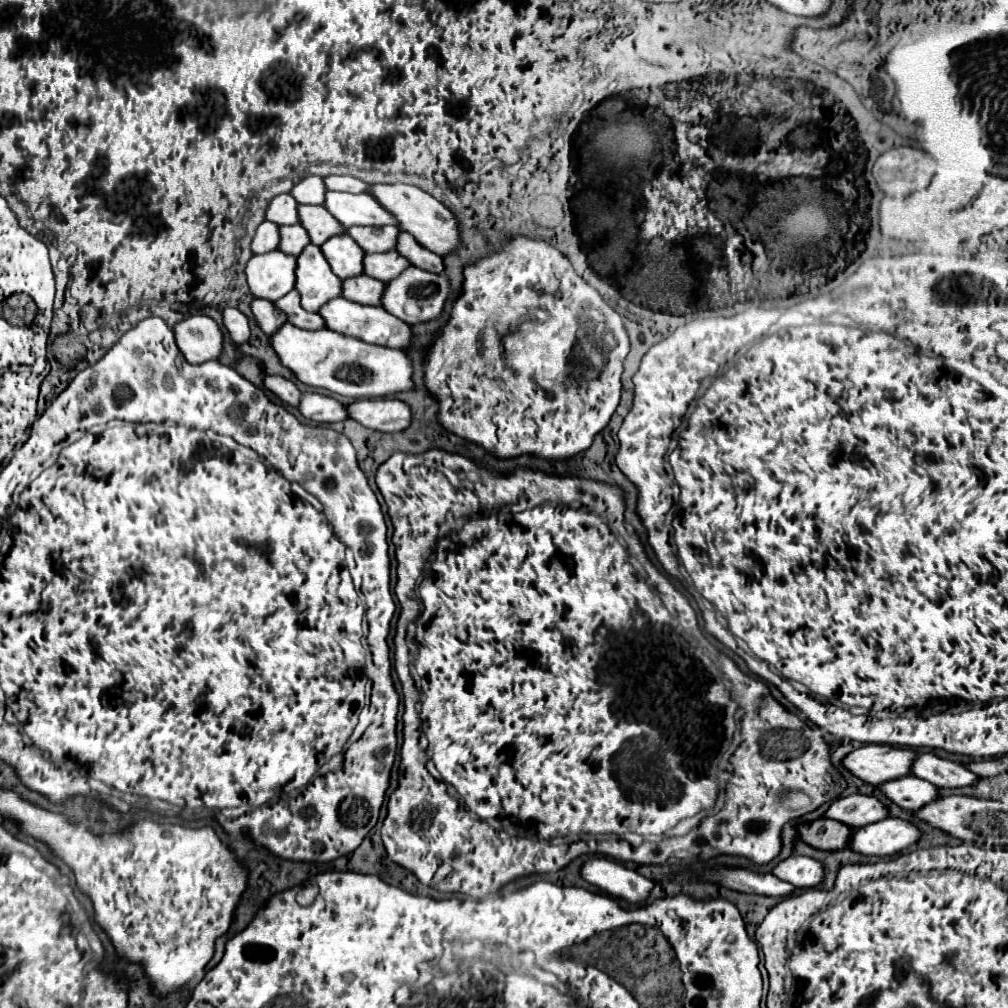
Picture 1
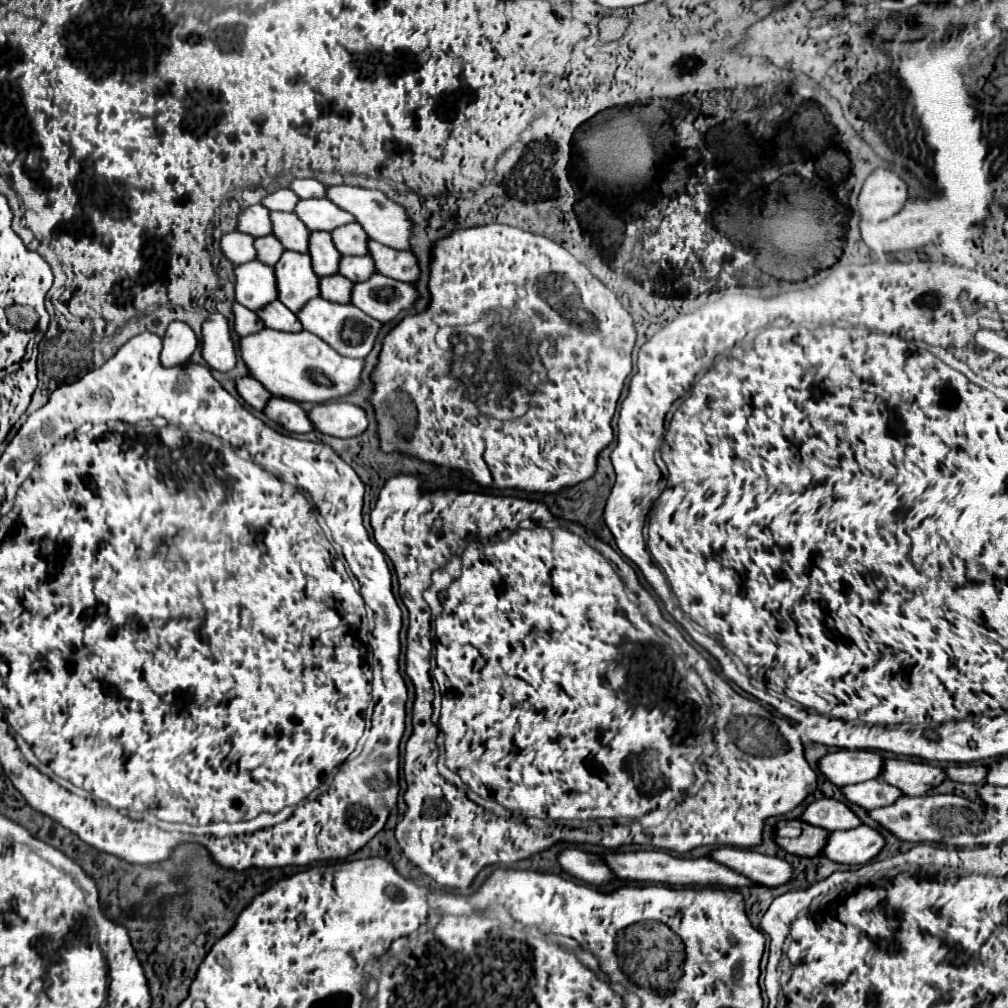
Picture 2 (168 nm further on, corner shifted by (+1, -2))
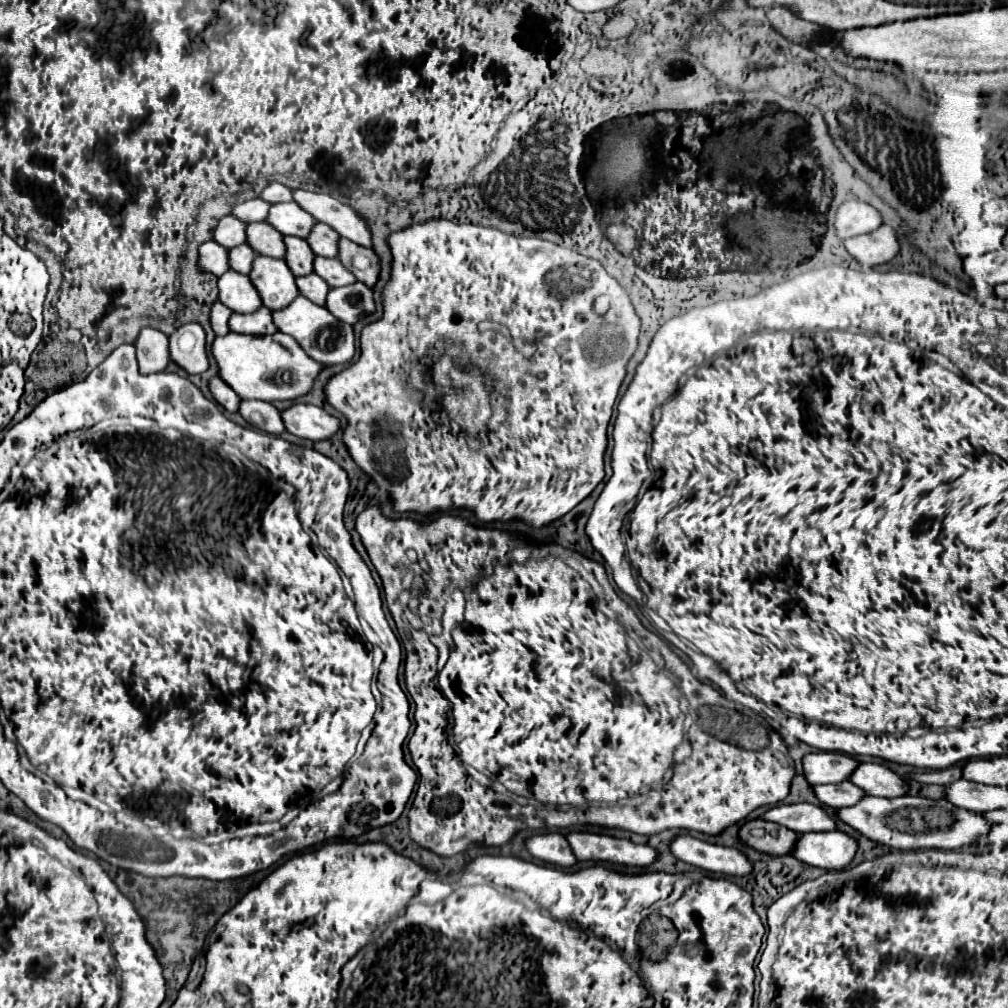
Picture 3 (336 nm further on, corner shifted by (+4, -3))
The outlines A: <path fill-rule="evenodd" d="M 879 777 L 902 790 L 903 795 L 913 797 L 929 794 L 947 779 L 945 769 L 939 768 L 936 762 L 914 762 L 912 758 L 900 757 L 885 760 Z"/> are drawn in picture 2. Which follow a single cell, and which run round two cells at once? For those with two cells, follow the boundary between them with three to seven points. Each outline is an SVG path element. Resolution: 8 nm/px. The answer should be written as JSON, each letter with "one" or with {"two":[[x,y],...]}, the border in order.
{"A":"one"}

